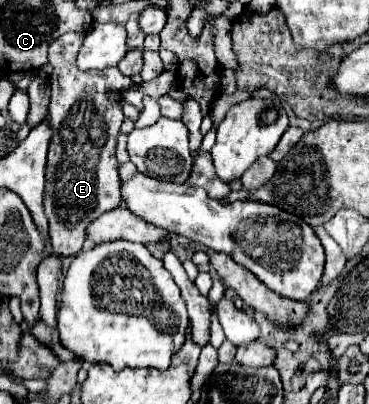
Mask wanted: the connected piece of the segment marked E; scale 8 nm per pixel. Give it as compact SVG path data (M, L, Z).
M64 34L50 44L48 56L48 62L54 66L50 76L52 102L48 118L54 136L48 150L44 210L50 224L52 248L60 256L78 254L84 244L84 228L94 218L120 204L116 138L124 120L121 93L132 82L117 67L101 71L78 70L76 54L82 40L84 34Z

